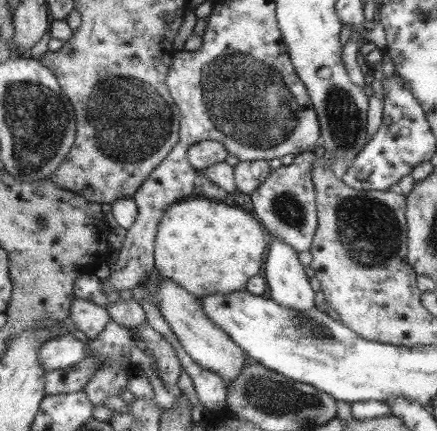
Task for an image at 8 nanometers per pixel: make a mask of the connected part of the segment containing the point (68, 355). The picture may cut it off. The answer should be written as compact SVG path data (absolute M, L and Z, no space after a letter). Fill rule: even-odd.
M68 332L67 335L49 339L39 350L40 364L45 368L45 374L56 369L72 367L76 362L85 358L86 345L75 339Z

